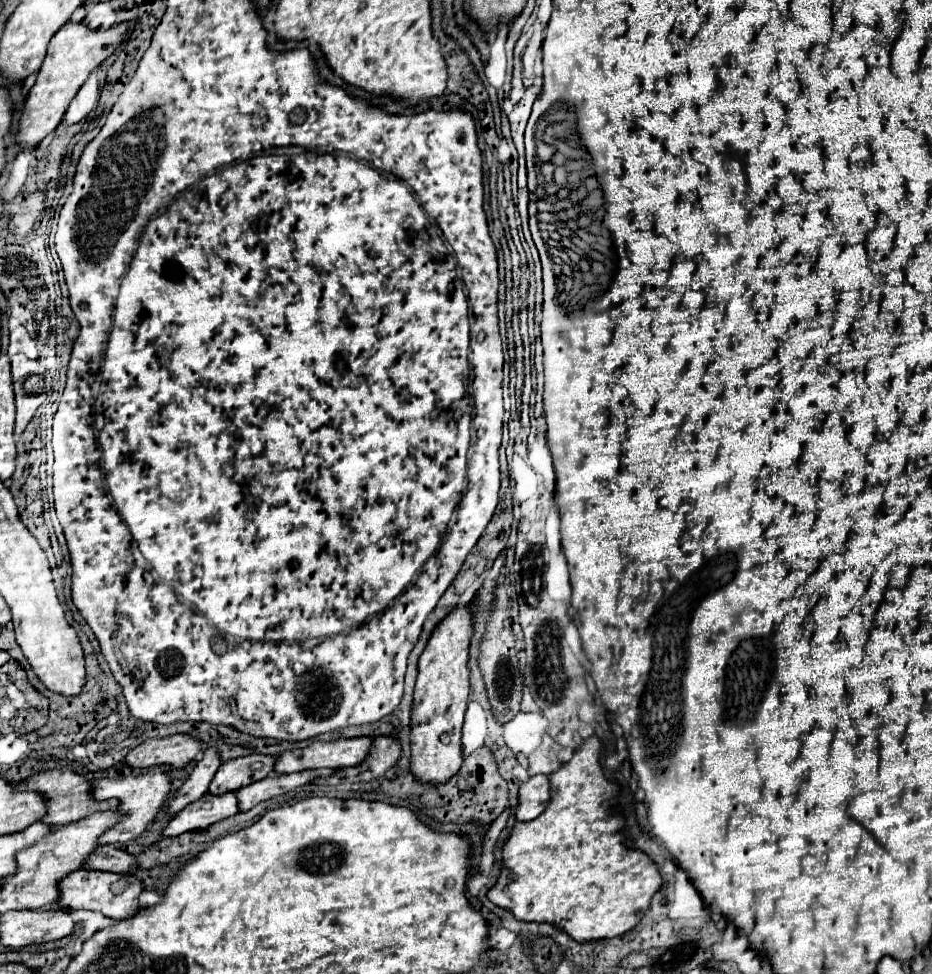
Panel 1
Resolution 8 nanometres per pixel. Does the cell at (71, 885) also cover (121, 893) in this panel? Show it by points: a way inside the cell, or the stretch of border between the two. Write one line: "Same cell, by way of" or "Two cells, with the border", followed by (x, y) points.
Same cell, by way of (87, 888), (88, 905), (107, 908), (119, 901)

